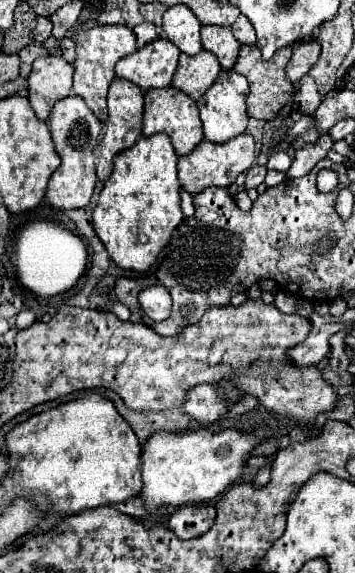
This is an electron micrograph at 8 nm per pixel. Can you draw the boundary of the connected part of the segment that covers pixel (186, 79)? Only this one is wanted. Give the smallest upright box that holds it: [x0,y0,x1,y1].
[172,51,222,101]

